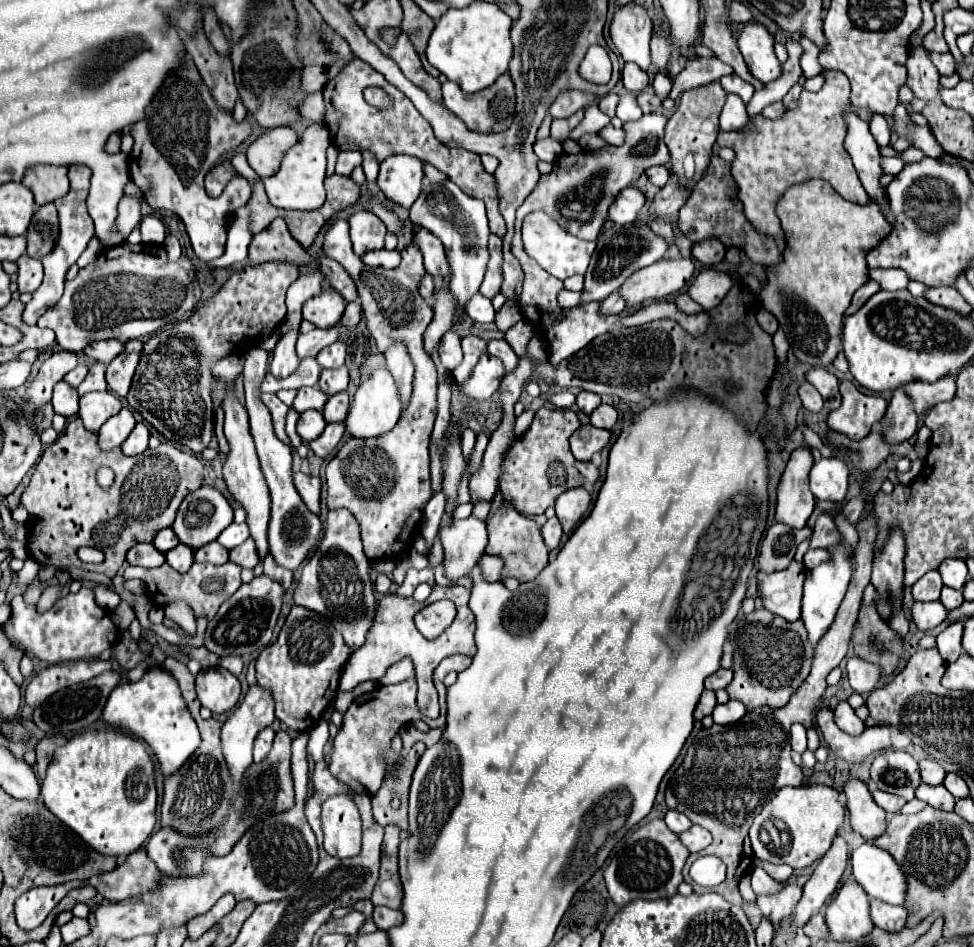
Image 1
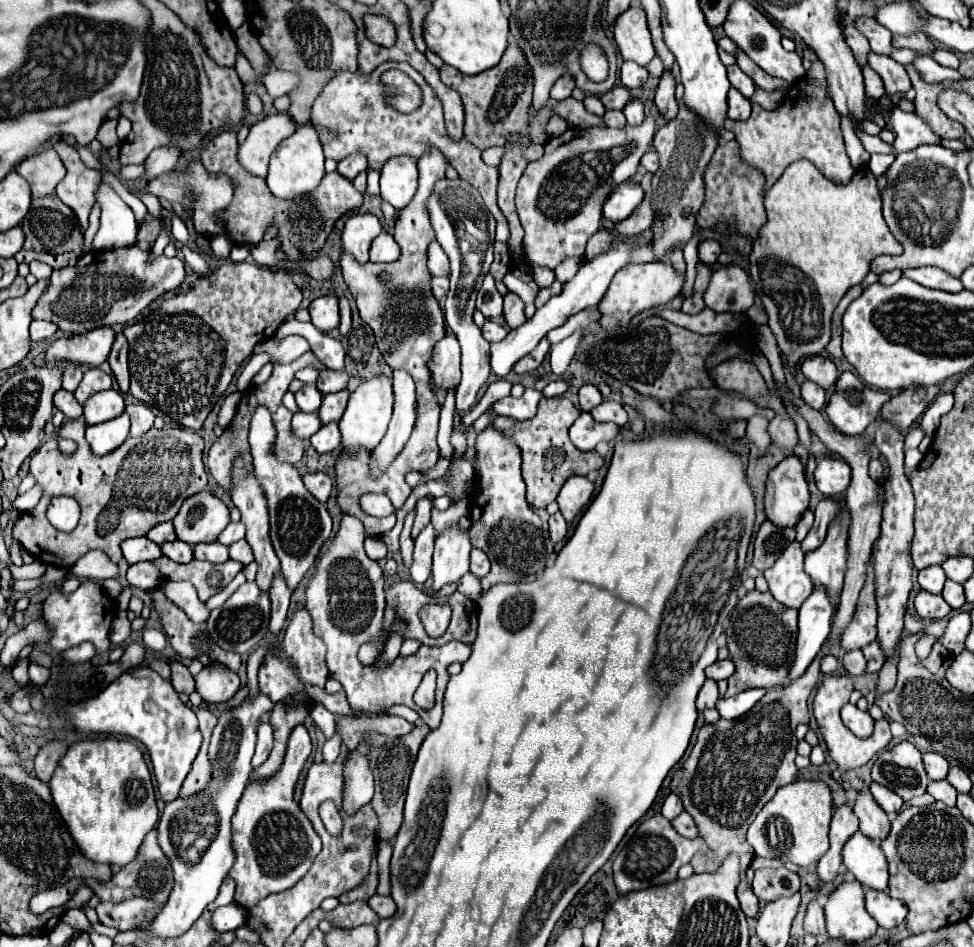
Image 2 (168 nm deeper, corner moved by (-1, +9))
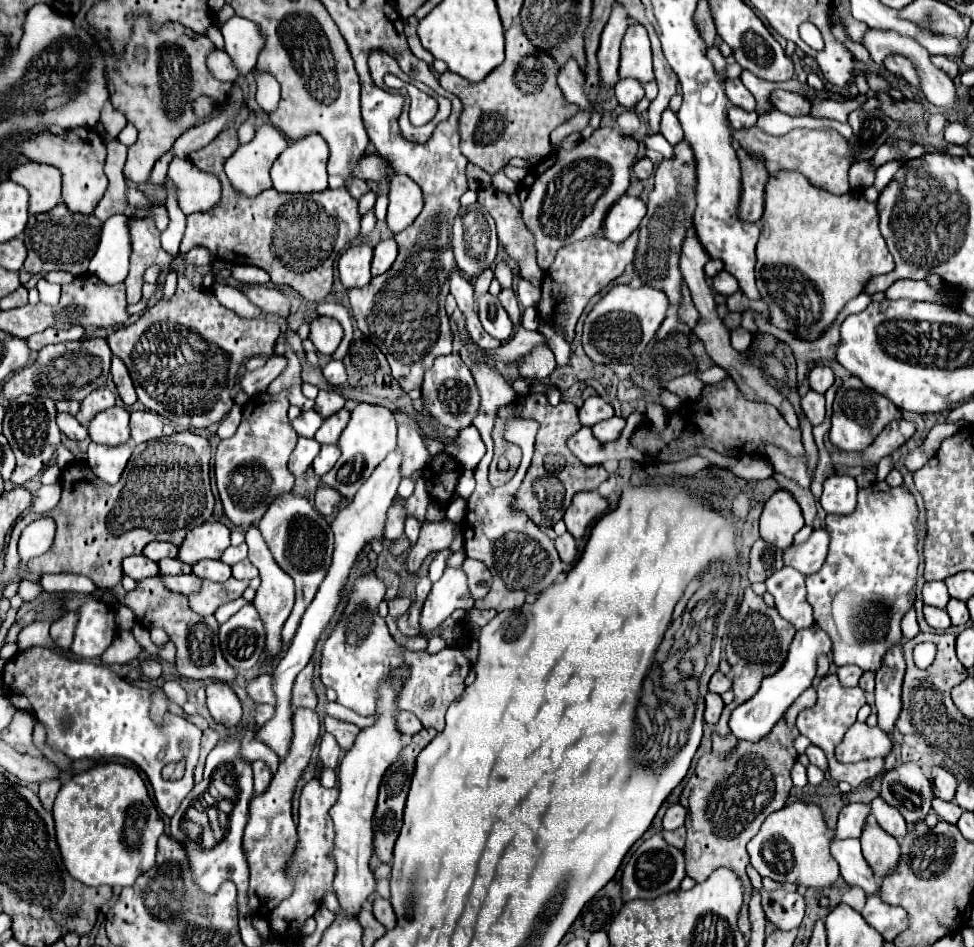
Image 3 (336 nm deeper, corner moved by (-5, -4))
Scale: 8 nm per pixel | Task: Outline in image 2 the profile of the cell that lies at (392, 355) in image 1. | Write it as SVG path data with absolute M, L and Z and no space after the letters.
M403 369L393 371L393 393L395 393L393 419L389 423L385 437L371 453L369 461L371 477L381 477L387 471L387 467L405 447L415 423L415 383L409 377L409 373L407 375L403 373Z

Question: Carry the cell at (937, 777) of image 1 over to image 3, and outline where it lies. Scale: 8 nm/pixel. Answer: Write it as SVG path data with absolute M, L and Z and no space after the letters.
M933 766L931 782L933 782L933 794L937 798L941 798L941 800L953 800L955 788L957 788L957 780L955 780L953 774L949 774L941 766Z

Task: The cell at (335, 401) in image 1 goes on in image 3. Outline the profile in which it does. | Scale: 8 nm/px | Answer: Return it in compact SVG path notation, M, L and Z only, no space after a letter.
M341 408L339 412L335 412L333 416L329 416L329 418L323 422L323 426L321 426L321 428L317 430L317 434L315 434L315 440L321 442L321 444L335 444L335 442L339 440L341 432L345 430L347 422L349 422L349 410Z

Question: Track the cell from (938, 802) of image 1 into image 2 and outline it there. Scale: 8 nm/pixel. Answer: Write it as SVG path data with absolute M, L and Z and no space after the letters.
M931 781L927 787L927 793L933 795L937 801L943 801L949 807L955 807L955 799L957 799L957 791L953 789L951 783L947 781Z

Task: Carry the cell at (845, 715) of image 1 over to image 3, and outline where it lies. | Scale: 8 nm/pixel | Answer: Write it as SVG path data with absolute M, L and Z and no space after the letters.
M855 722L837 746L835 756L839 762L859 762L875 756L887 756L891 746L893 742L881 728L869 728L867 724Z

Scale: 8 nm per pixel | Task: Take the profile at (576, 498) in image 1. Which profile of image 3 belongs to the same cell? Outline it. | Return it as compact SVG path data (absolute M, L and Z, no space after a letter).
M597 490L593 492L581 492L573 496L571 506L565 510L565 524L567 530L575 536L581 538L585 534L585 530L591 526L593 520L601 518L607 510L607 500L599 496Z

